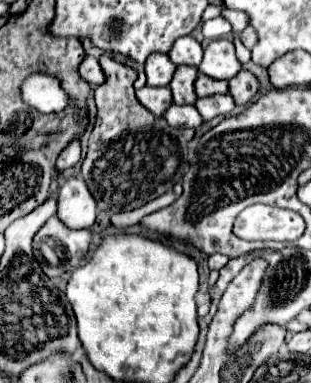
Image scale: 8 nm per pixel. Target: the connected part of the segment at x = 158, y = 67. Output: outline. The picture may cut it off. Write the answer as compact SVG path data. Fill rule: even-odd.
M154 53L146 59L146 83L152 87L168 85L174 73L174 63L170 63L170 57L164 53Z

